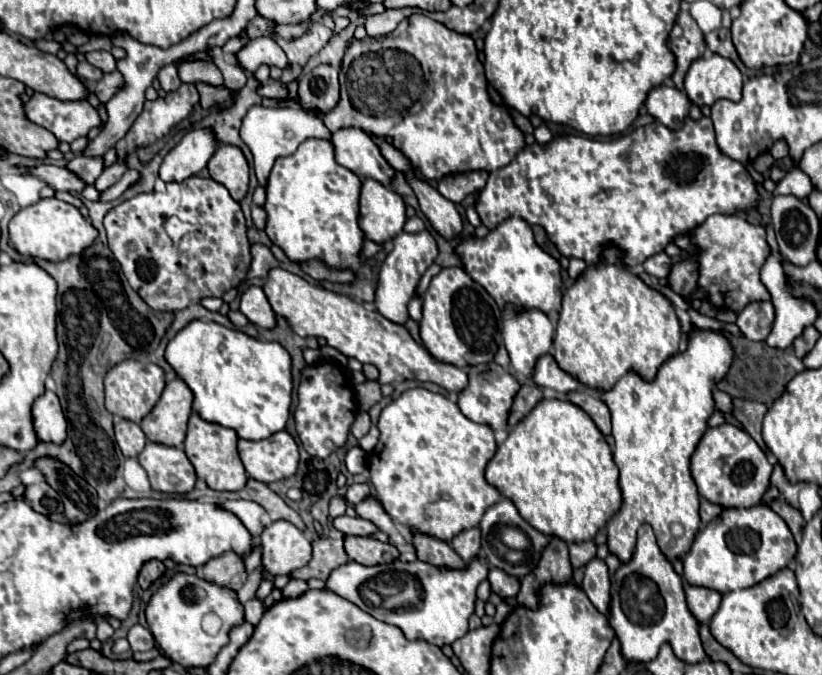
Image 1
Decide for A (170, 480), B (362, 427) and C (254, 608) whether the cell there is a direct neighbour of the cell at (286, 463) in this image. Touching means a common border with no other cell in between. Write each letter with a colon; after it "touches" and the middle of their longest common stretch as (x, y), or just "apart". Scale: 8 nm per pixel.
A: apart
B: apart
C: apart

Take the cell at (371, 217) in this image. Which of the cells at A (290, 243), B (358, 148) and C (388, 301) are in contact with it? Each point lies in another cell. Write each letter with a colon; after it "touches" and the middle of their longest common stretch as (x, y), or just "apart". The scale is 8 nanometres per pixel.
A: touches (358, 210)
B: touches (377, 181)
C: touches (395, 235)

